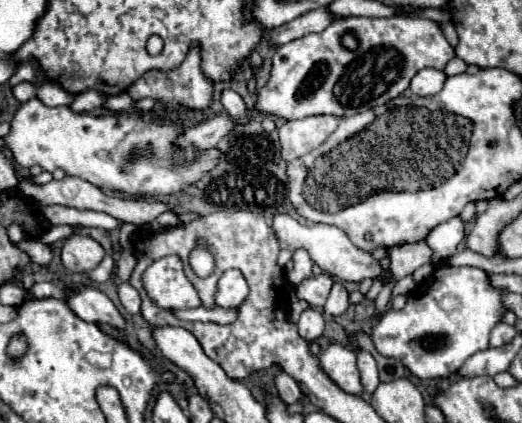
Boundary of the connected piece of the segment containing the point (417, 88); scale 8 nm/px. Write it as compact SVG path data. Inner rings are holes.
M422 69L422 71L418 71L414 75L414 79L410 83L410 89L412 89L412 93L422 95L422 97L436 95L442 89L444 81L446 81L446 75L442 71L438 71L438 69Z

